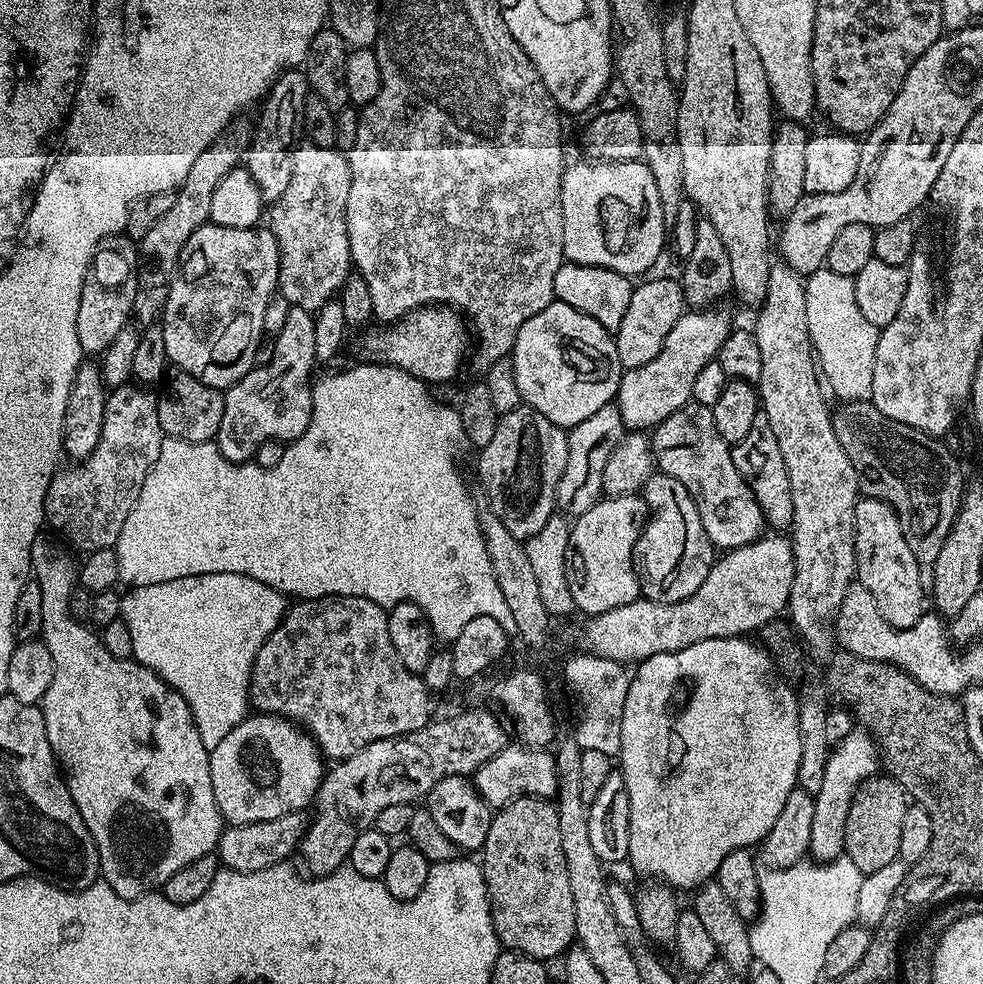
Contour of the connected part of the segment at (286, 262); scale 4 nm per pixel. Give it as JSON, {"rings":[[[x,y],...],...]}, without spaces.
{"rings":[[[311,142],[297,143],[292,153],[292,177],[282,198],[278,198],[271,205],[266,224],[274,234],[280,251],[279,295],[284,296],[293,309],[305,308],[305,313],[315,314],[327,300],[333,299],[341,291],[350,275],[352,251],[346,230],[346,198],[350,198],[350,162],[347,155],[336,147],[327,148]]]}

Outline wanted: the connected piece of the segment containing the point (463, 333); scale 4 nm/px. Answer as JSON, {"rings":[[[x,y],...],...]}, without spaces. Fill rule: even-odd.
{"rings":[[[451,306],[417,308],[395,324],[376,327],[380,328],[369,327],[359,333],[360,352],[364,355],[361,357],[373,364],[391,364],[393,368],[406,370],[429,386],[454,379],[460,367],[466,364],[470,352],[470,332],[465,317]]]}

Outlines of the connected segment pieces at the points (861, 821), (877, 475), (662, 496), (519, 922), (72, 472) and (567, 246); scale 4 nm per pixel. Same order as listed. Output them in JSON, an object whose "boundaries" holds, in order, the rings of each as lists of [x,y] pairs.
{"boundaries":[[[[888,774],[872,776],[856,791],[850,802],[850,814],[846,818],[844,855],[850,858],[850,862],[854,862],[854,866],[858,866],[860,872],[867,874],[874,870],[882,870],[882,866],[890,866],[890,862],[894,862],[899,857],[898,841],[902,838],[902,818],[906,818],[909,807],[910,800],[904,788]]],[[[844,402],[839,406],[840,409],[832,412],[834,434],[842,450],[846,450],[846,458],[850,458],[850,466],[854,466],[856,479],[860,481],[861,493],[865,497],[886,502],[896,511],[904,531],[906,546],[910,546],[921,569],[931,569],[932,564],[938,562],[942,542],[946,542],[946,534],[950,534],[952,523],[956,520],[966,487],[964,472],[960,469],[955,454],[944,445],[943,439],[918,430],[914,426],[906,426],[902,422],[894,422],[886,418],[870,402]]],[[[653,471],[642,489],[648,515],[632,551],[632,565],[640,583],[640,596],[645,600],[673,604],[682,602],[706,582],[714,563],[714,546],[702,526],[694,498],[678,478]]],[[[542,796],[515,797],[493,815],[483,856],[492,921],[501,945],[545,962],[563,957],[576,940],[576,919],[555,803]]],[[[132,382],[122,388],[111,389],[102,418],[102,438],[98,438],[98,446],[94,446],[86,459],[68,466],[72,468],[61,467],[53,476],[44,499],[46,524],[53,528],[53,533],[61,532],[56,534],[63,537],[73,549],[81,548],[81,553],[87,554],[103,548],[115,548],[118,534],[122,534],[122,525],[126,523],[130,510],[134,510],[138,494],[142,494],[142,482],[146,482],[146,474],[150,474],[154,462],[158,462],[158,450],[162,450],[162,442],[166,439],[158,422],[157,399],[155,391],[152,393],[147,387]]],[[[591,158],[576,160],[567,165],[562,178],[562,246],[564,247],[564,258],[567,263],[581,264],[582,266],[602,266],[606,270],[614,270],[618,274],[629,278],[640,278],[656,264],[664,244],[666,248],[666,229],[664,226],[664,215],[662,214],[662,202],[658,198],[658,185],[654,182],[654,174],[640,160],[601,160],[599,162]]]]}

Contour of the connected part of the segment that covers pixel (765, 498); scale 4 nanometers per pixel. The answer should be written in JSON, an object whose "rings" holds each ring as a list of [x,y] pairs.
{"rings":[[[763,410],[754,418],[746,438],[742,438],[742,442],[731,445],[731,449],[734,466],[738,466],[738,474],[742,474],[746,486],[750,486],[764,515],[765,525],[772,530],[791,529],[794,518],[794,498],[790,495],[790,478],[786,474],[786,462],[782,462],[778,434],[774,434]]]}

